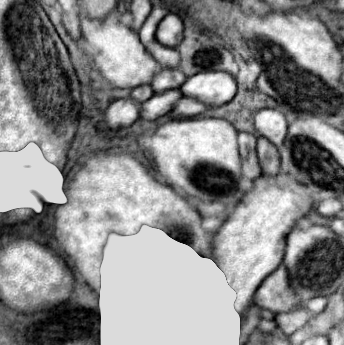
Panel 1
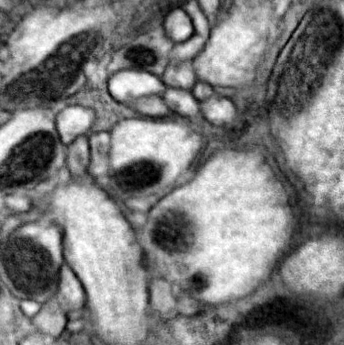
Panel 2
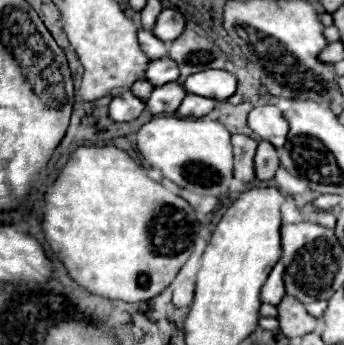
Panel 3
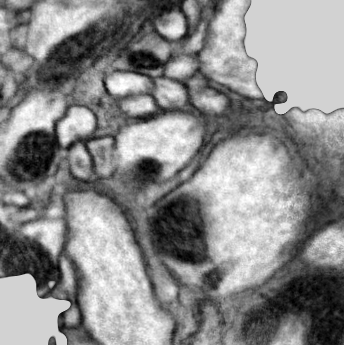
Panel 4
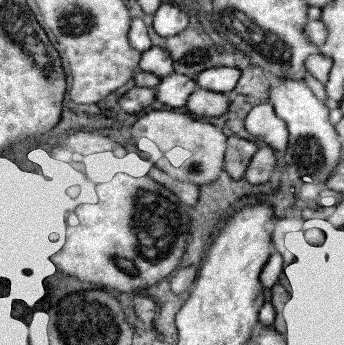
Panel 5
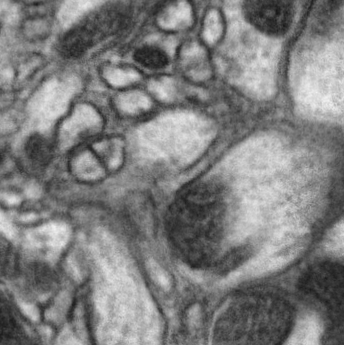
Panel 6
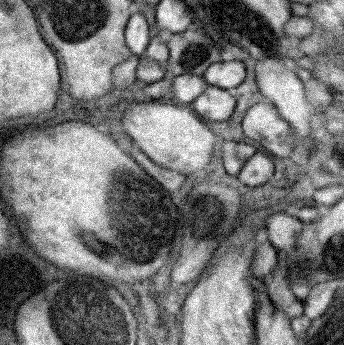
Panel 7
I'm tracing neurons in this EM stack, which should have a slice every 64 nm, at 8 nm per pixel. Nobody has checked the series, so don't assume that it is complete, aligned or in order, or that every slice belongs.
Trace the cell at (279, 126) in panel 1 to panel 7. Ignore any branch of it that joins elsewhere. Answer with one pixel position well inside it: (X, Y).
(261, 122)

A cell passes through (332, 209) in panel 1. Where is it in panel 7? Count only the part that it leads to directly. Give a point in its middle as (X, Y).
(329, 196)

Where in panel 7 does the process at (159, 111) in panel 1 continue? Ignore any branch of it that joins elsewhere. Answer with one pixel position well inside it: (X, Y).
(188, 88)

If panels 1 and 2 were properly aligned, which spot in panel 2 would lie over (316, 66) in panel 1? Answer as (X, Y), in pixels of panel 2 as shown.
(24, 63)

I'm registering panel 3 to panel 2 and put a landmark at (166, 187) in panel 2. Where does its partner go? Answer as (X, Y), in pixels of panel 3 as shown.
(179, 189)

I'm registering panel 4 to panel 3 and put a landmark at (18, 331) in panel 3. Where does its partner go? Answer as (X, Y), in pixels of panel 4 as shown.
(320, 322)

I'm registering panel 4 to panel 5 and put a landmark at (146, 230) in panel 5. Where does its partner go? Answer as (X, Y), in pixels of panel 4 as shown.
(199, 235)

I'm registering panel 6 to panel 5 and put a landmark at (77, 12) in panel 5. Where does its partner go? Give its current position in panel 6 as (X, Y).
(269, 5)

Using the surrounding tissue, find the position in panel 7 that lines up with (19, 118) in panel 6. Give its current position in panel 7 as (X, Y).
(326, 119)

